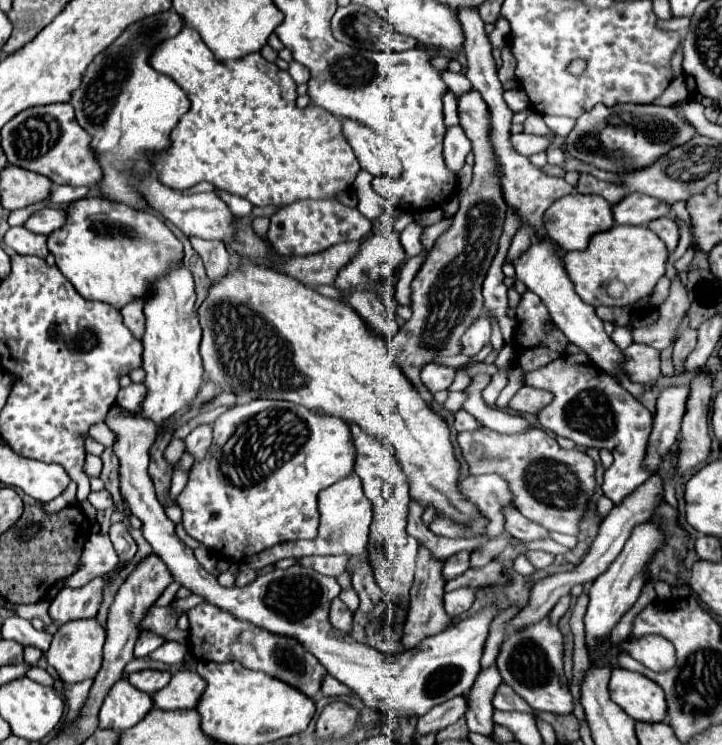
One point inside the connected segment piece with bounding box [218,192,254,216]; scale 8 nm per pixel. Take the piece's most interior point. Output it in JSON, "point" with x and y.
{"point":[240,207]}

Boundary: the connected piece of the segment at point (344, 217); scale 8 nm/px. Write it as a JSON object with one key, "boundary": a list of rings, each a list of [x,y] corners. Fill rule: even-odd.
{"boundary":[[[298,200],[270,218],[268,240],[282,256],[310,256],[324,252],[338,242],[362,240],[370,230],[372,222],[366,216],[338,200]]]}

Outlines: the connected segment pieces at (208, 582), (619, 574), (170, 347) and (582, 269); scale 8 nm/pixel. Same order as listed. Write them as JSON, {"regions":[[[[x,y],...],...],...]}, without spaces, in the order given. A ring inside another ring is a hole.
{"regions":[[[[118,406],[110,408],[106,416],[106,424],[110,430],[118,434],[114,444],[114,452],[120,460],[120,492],[130,512],[142,522],[142,536],[148,540],[156,556],[166,564],[174,582],[188,588],[192,594],[204,598],[204,602],[220,608],[222,612],[232,614],[238,620],[252,622],[254,626],[276,634],[298,640],[304,650],[312,652],[318,662],[326,668],[328,674],[344,682],[354,694],[358,694],[366,706],[376,708],[394,716],[422,716],[436,704],[442,704],[450,698],[462,696],[472,688],[478,672],[480,658],[484,650],[484,642],[488,638],[488,628],[498,614],[498,606],[486,606],[478,610],[474,616],[446,628],[444,632],[422,640],[412,650],[402,650],[396,654],[396,660],[390,660],[380,652],[366,644],[358,644],[348,636],[340,636],[340,632],[332,630],[328,624],[330,602],[340,594],[340,584],[336,578],[322,576],[310,568],[290,566],[286,570],[272,570],[264,576],[258,576],[252,584],[244,588],[224,588],[218,584],[216,576],[206,572],[188,548],[176,534],[174,522],[166,518],[162,504],[156,498],[152,478],[148,474],[150,462],[150,446],[156,440],[156,426],[148,424],[148,420],[136,420],[132,414],[126,418],[120,416]]],[[[652,522],[638,524],[632,530],[632,536],[628,538],[628,542],[626,542],[624,550],[620,552],[620,556],[616,558],[616,562],[612,562],[610,568],[594,580],[594,584],[588,592],[590,604],[588,604],[586,618],[584,618],[586,648],[588,648],[590,656],[602,646],[602,640],[606,636],[610,636],[612,628],[620,622],[620,618],[638,600],[638,596],[644,588],[644,580],[640,580],[640,576],[644,576],[644,572],[648,572],[648,556],[652,556],[652,552],[656,552],[656,548],[660,548],[660,544],[664,544],[664,536],[660,536],[660,528],[656,528],[656,524],[652,524]]],[[[176,268],[168,274],[168,278],[158,280],[144,304],[146,332],[142,338],[142,370],[146,372],[144,386],[148,392],[136,410],[136,416],[152,420],[156,426],[164,424],[176,412],[188,410],[200,392],[200,386],[204,384],[202,360],[198,354],[200,324],[196,322],[194,302],[196,296],[192,274],[186,268]]],[[[614,226],[606,232],[596,234],[584,252],[566,252],[564,266],[570,280],[576,286],[576,294],[594,306],[628,306],[648,296],[656,282],[664,276],[668,262],[666,244],[648,226]],[[610,282],[622,282],[624,292],[620,298],[608,296]]]]}

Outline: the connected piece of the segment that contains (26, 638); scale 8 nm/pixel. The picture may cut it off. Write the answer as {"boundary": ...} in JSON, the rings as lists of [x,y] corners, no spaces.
{"boundary":[[[18,616],[2,622],[2,638],[4,640],[14,640],[22,646],[26,646],[26,644],[36,646],[42,652],[46,652],[50,642],[52,642],[52,634],[48,634],[44,630],[36,630],[30,624],[30,620],[24,620],[24,618],[18,618]]]}

